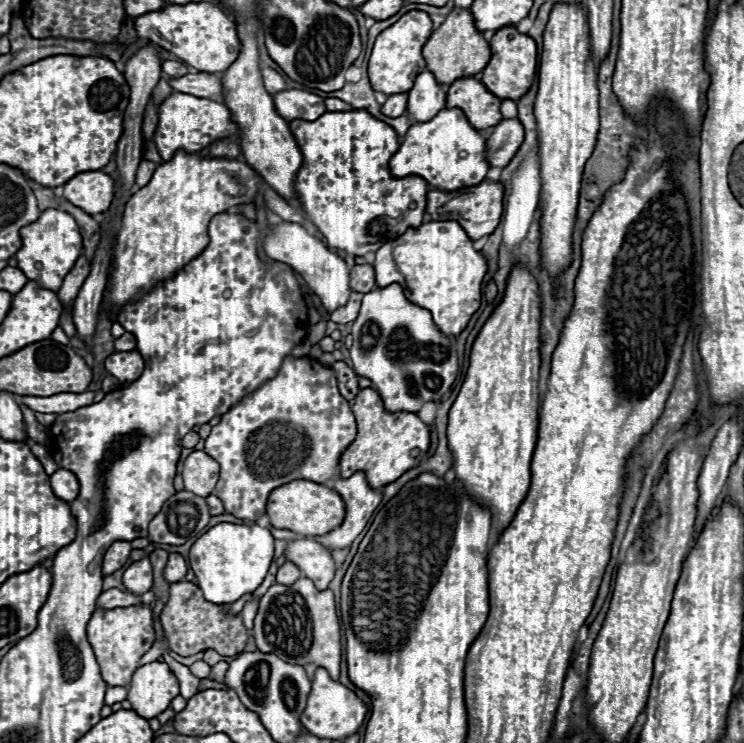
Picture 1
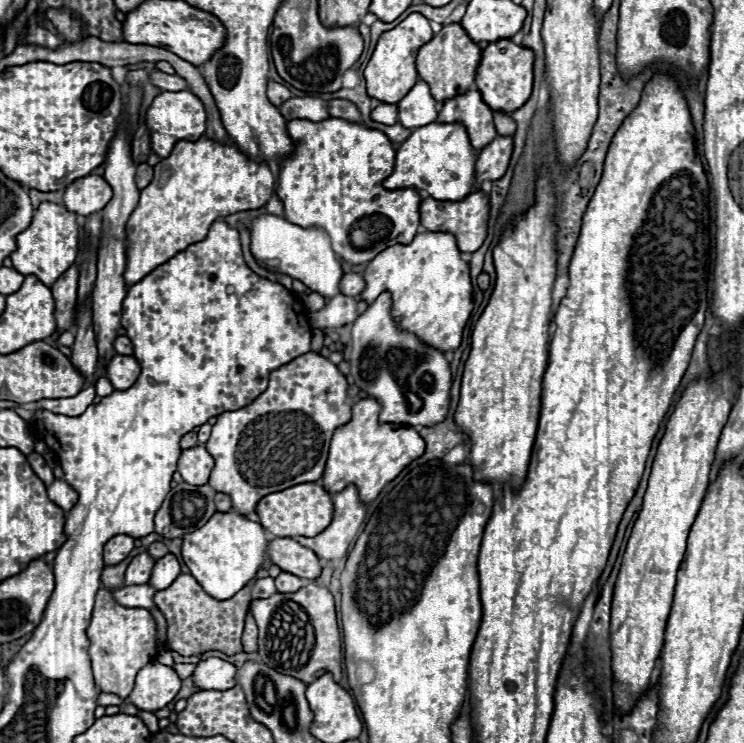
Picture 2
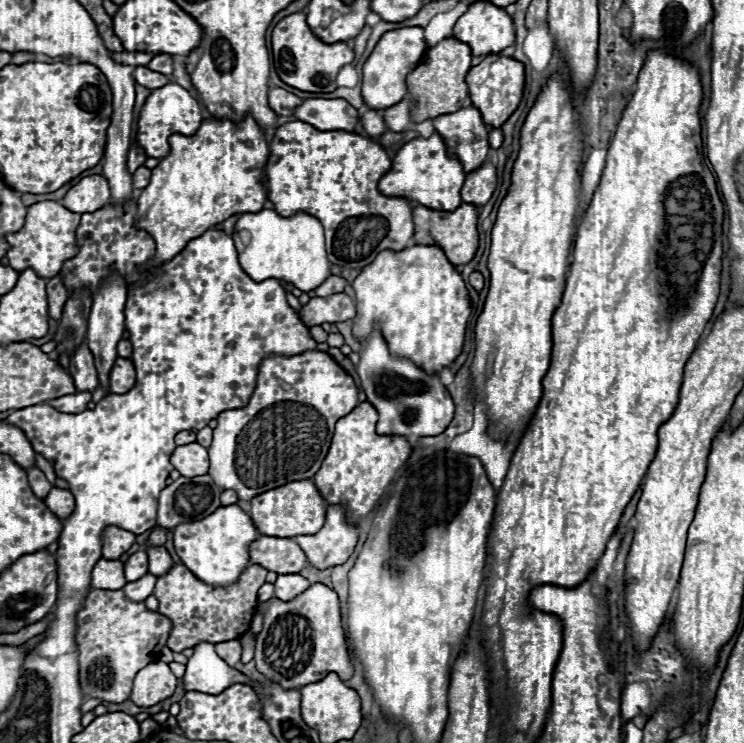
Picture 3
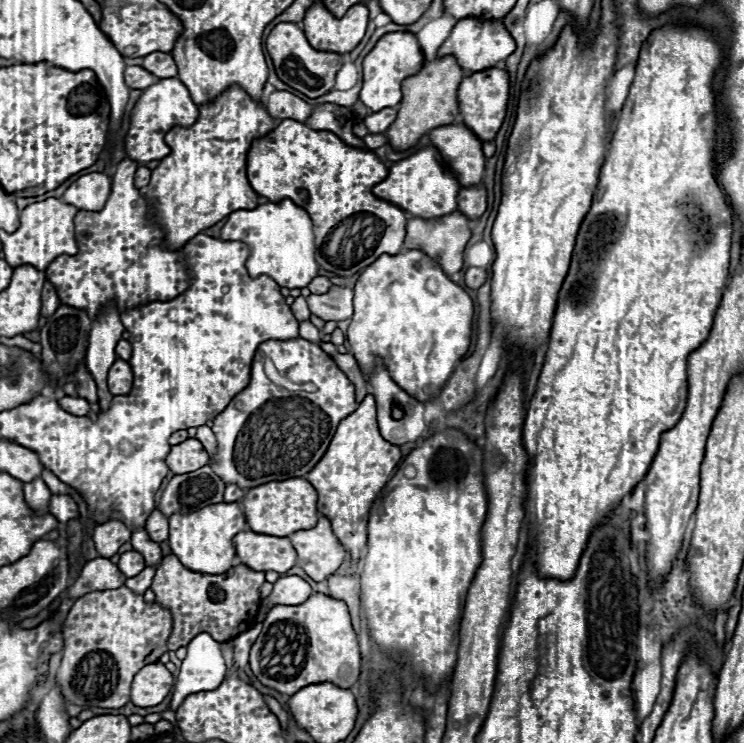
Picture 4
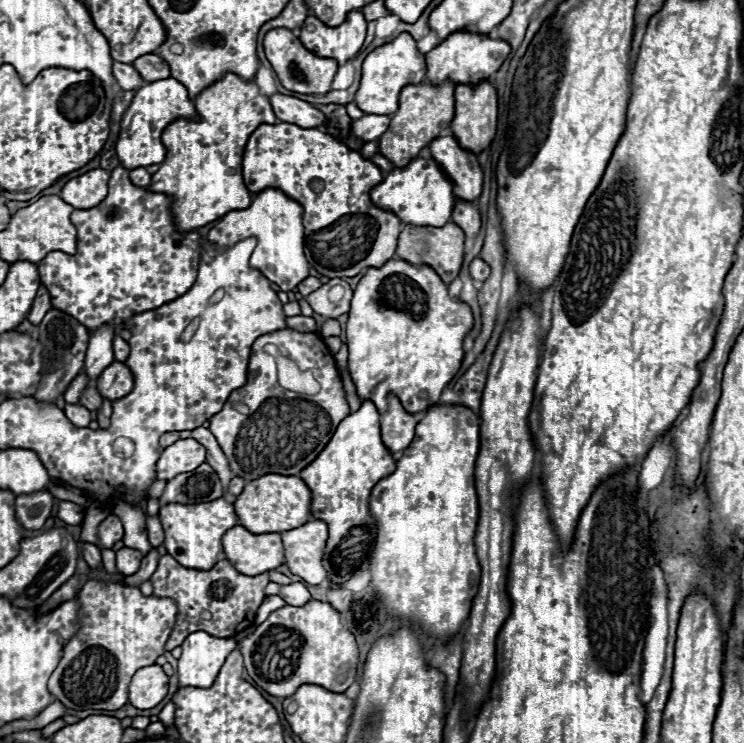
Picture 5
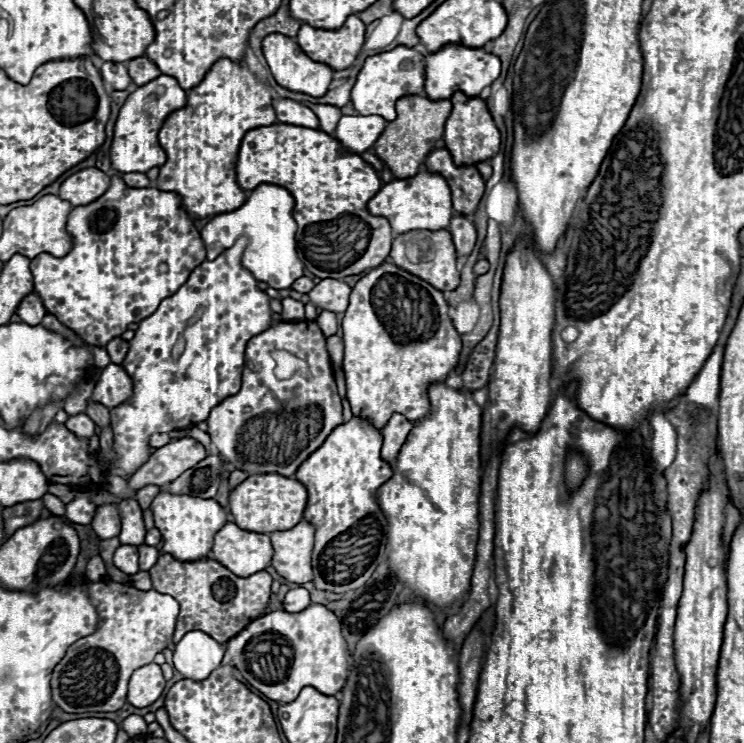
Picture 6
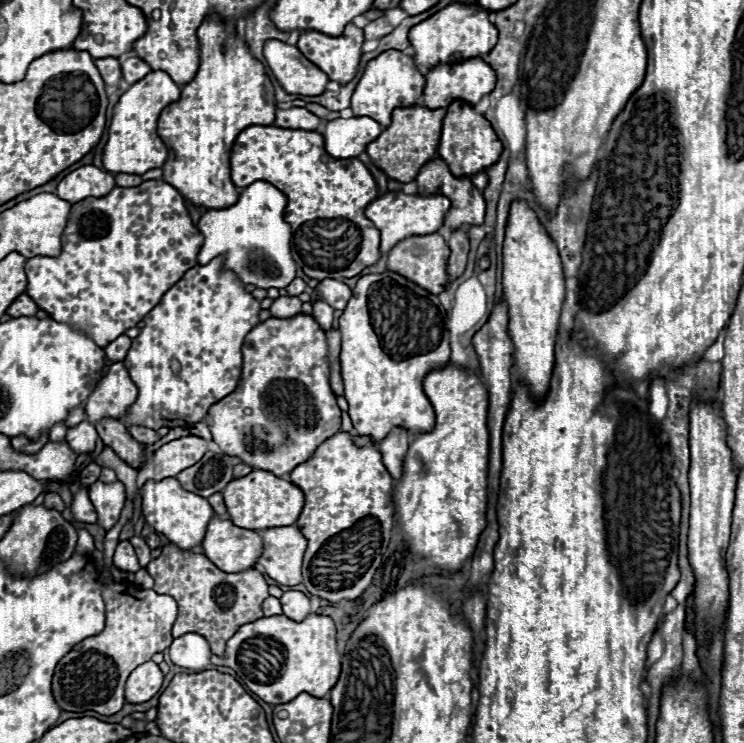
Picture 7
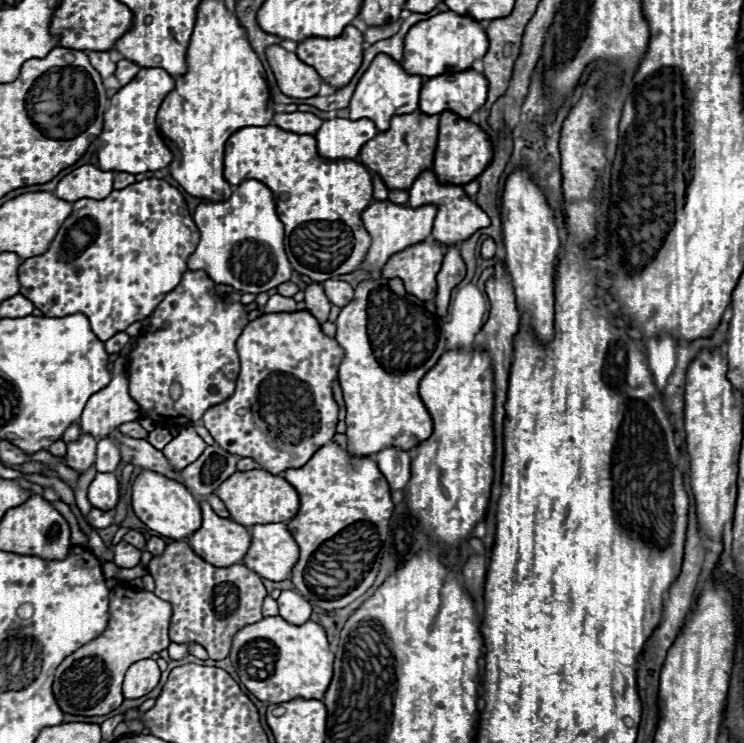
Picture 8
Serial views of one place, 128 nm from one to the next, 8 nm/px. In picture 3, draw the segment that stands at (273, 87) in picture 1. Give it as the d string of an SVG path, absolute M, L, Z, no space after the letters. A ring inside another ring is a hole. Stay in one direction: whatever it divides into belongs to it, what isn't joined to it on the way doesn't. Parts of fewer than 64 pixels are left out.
M272 88L268 94L270 100L270 108L278 114L278 116L292 116L294 108L302 104L302 100L290 92L286 92L284 88Z

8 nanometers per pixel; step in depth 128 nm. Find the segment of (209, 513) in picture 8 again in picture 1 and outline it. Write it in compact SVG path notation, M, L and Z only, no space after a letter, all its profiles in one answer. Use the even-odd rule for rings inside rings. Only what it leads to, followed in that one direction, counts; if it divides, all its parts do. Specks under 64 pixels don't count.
M294 540L286 546L286 558L294 562L316 588L326 590L336 576L336 562L332 550L316 540Z

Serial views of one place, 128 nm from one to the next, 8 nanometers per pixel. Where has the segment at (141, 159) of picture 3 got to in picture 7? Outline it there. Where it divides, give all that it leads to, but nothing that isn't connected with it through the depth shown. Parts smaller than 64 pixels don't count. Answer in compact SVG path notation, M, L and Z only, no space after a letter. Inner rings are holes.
M146 180L134 188L116 186L102 198L86 198L72 206L62 234L62 254L58 258L34 256L26 260L26 294L40 310L48 312L52 320L72 324L72 328L82 330L100 348L106 348L128 328L134 328L160 302L164 292L168 292L188 268L196 266L202 242L204 236L200 236L192 224L184 198L170 184Z

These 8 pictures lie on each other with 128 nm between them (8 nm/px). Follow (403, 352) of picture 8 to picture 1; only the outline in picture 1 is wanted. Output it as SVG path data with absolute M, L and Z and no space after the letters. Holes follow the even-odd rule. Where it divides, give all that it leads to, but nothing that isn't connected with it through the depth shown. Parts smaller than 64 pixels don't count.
M456 220L424 222L418 228L408 228L402 236L386 242L376 252L376 286L402 284L410 302L432 312L432 318L440 332L446 336L458 336L472 314L480 308L482 280L488 272L488 264L482 252L474 250L474 242Z

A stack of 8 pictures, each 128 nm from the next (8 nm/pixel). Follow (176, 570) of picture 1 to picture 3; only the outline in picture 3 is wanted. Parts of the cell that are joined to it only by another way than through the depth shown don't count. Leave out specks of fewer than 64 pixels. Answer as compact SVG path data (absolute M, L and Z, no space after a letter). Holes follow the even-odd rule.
M148 548L148 572L152 574L152 576L156 576L156 578L160 578L160 576L164 576L164 574L168 574L170 572L170 568L172 568L172 558L170 558L170 554L166 552L166 548Z

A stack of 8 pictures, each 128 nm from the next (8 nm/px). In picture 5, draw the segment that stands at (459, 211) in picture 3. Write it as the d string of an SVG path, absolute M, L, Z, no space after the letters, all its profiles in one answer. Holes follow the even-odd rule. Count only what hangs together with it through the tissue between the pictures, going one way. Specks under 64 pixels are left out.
M448 222L446 226L442 228L430 228L430 226L414 226L414 224L406 224L404 230L400 232L400 238L398 238L398 250L396 254L402 258L402 260L408 260L412 264L428 264L432 266L440 278L450 284L458 272L460 272L460 266L462 266L462 256L464 256L464 230L462 228L456 228L456 224Z

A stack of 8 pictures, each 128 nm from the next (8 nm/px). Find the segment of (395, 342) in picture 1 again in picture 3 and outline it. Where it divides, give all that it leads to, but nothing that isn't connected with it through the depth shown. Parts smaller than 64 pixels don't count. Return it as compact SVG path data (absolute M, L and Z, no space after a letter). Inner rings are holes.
M372 330L360 348L360 360L356 366L362 390L368 402L380 414L378 434L398 434L406 438L436 436L446 430L454 414L454 402L448 390L442 386L438 374L424 372L418 364L408 358L396 358L388 352L388 344L380 330Z

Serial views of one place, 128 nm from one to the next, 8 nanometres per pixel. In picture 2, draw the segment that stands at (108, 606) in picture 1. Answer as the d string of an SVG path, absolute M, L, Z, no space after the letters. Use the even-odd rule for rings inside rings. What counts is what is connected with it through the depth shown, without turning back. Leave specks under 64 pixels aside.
M142 584L142 586L124 586L120 590L114 590L112 596L114 600L124 606L124 608L146 608L146 610L154 610L154 600L152 596L156 594L156 590L150 584Z

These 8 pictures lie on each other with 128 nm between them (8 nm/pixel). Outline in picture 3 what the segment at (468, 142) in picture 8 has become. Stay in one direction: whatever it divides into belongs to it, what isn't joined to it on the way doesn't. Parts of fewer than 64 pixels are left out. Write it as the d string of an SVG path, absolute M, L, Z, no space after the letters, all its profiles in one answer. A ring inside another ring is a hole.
M500 52L496 56L484 56L480 64L470 68L466 82L468 82L472 104L482 112L484 122L492 128L498 128L510 118L510 114L520 104L520 98L524 92L524 64Z

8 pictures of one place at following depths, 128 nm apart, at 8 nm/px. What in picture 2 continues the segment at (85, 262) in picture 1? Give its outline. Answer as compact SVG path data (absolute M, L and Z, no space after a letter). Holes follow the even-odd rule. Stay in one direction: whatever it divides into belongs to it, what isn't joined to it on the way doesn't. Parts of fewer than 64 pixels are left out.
M72 264L52 286L56 300L56 322L60 330L70 330L74 326L74 308L78 296L78 264Z

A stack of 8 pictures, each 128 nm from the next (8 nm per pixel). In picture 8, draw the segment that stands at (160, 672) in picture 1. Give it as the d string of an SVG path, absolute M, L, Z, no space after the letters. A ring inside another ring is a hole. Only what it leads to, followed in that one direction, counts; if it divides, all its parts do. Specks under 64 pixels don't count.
M152 658L134 662L124 678L124 698L134 700L152 692L160 682L160 668Z

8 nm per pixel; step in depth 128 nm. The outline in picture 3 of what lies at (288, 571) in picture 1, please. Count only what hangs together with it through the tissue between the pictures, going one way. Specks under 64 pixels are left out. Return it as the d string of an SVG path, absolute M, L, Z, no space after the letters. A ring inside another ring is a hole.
M280 574L278 580L274 582L274 598L278 600L292 600L300 592L304 592L310 586L306 578L300 574Z

